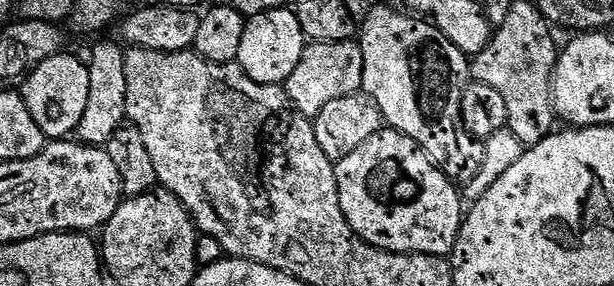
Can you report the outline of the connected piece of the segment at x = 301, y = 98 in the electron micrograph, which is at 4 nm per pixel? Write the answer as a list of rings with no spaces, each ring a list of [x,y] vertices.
[[[356,40],[335,43],[309,43],[299,59],[299,67],[283,82],[285,94],[302,115],[314,119],[327,103],[362,92],[363,51]]]

